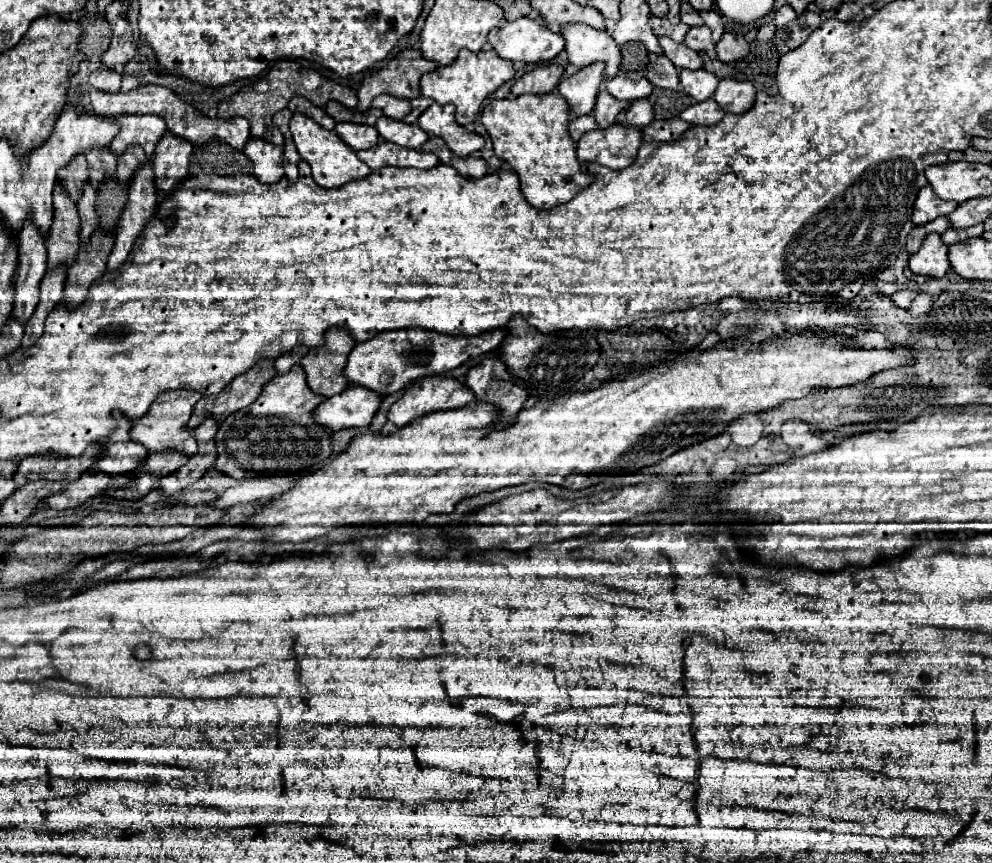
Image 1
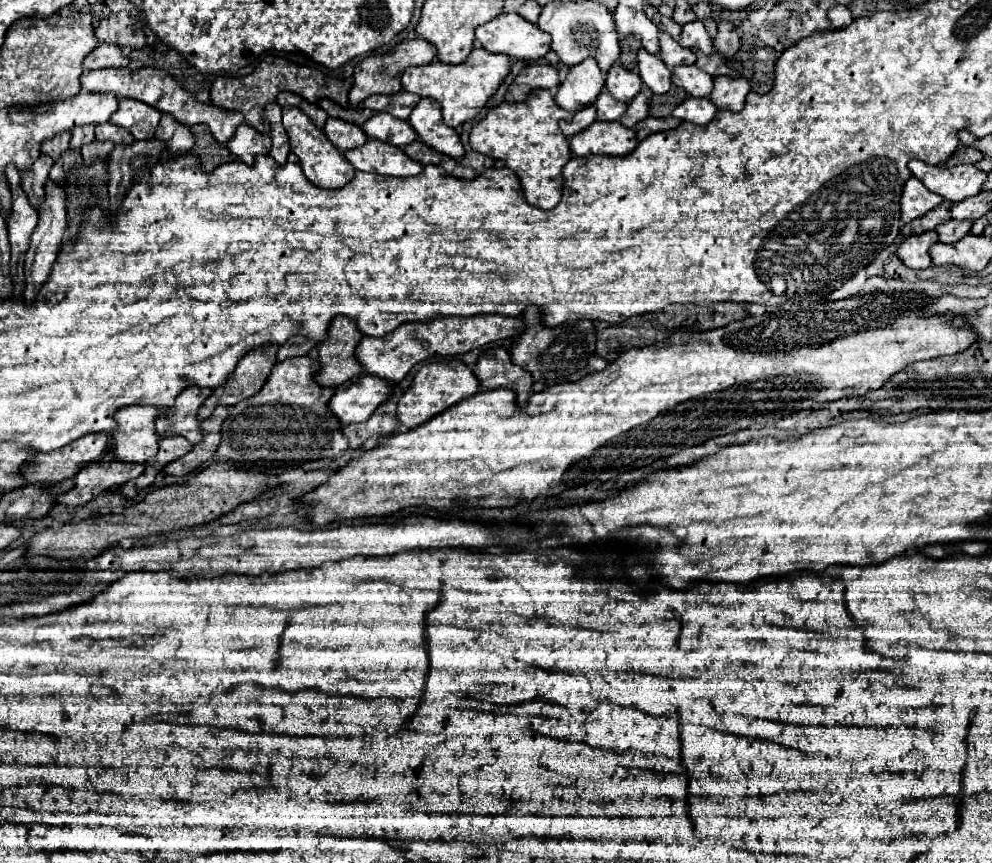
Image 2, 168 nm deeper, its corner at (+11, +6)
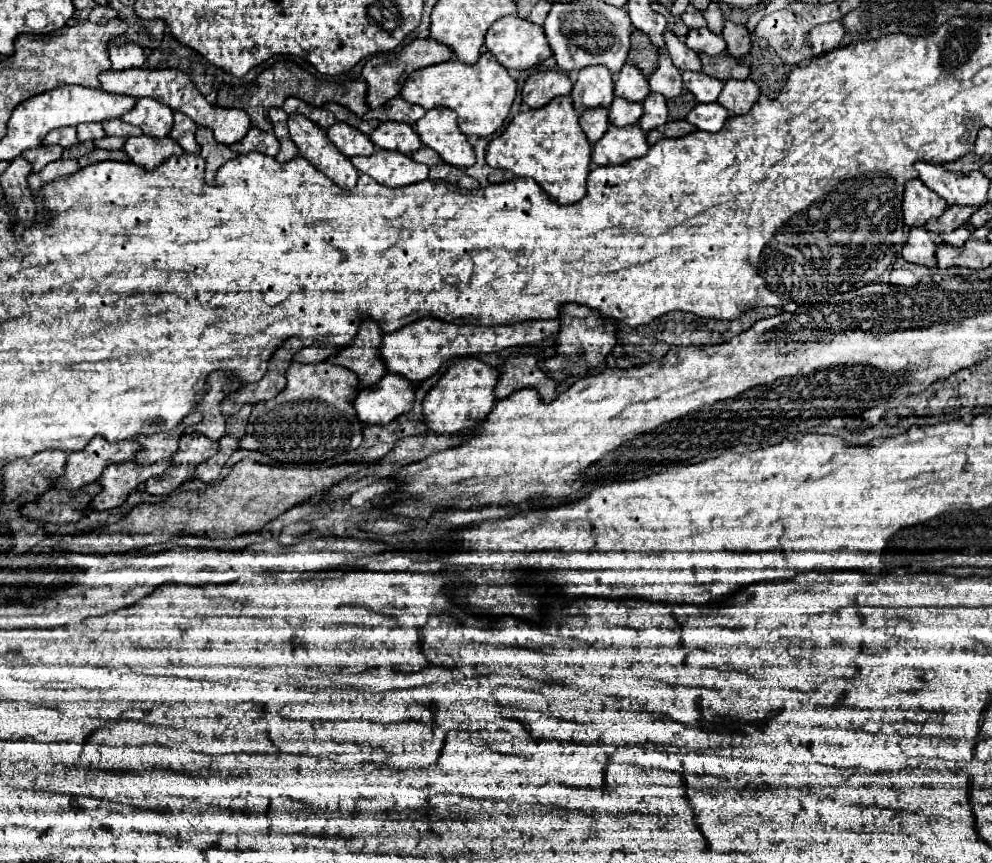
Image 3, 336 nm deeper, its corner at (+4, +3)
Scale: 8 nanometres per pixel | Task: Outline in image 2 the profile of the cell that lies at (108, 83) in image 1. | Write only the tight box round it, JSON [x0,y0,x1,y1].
[83,44,129,70]

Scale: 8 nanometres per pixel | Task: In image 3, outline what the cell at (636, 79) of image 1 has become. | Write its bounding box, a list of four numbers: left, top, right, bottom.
[616,65,650,101]

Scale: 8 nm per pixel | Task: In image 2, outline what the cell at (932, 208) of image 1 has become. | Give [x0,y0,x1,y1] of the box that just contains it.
[901,178,943,222]

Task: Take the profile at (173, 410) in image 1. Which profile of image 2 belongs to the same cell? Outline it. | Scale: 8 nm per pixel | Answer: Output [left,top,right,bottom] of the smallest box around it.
[155,386,213,444]

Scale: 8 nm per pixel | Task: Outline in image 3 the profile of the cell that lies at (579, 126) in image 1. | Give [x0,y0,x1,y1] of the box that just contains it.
[580,107,608,143]

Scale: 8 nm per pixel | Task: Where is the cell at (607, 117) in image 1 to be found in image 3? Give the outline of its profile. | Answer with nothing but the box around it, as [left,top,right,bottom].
[608,97,642,127]

